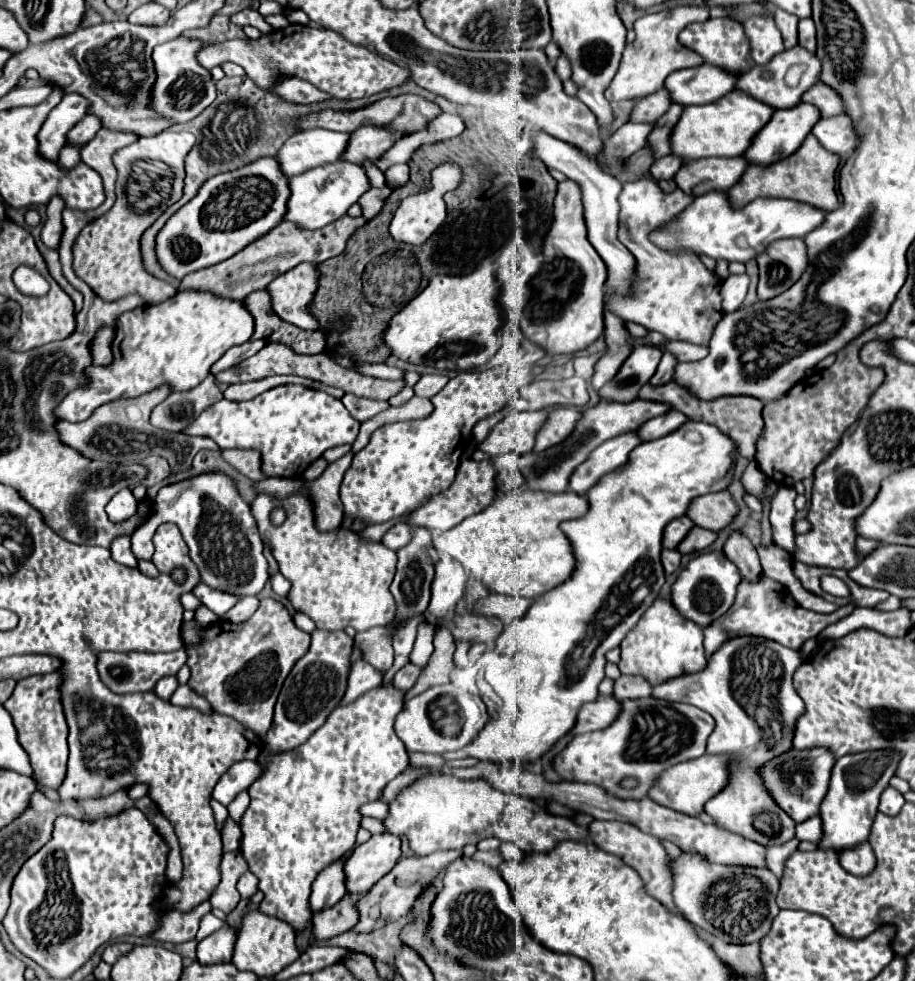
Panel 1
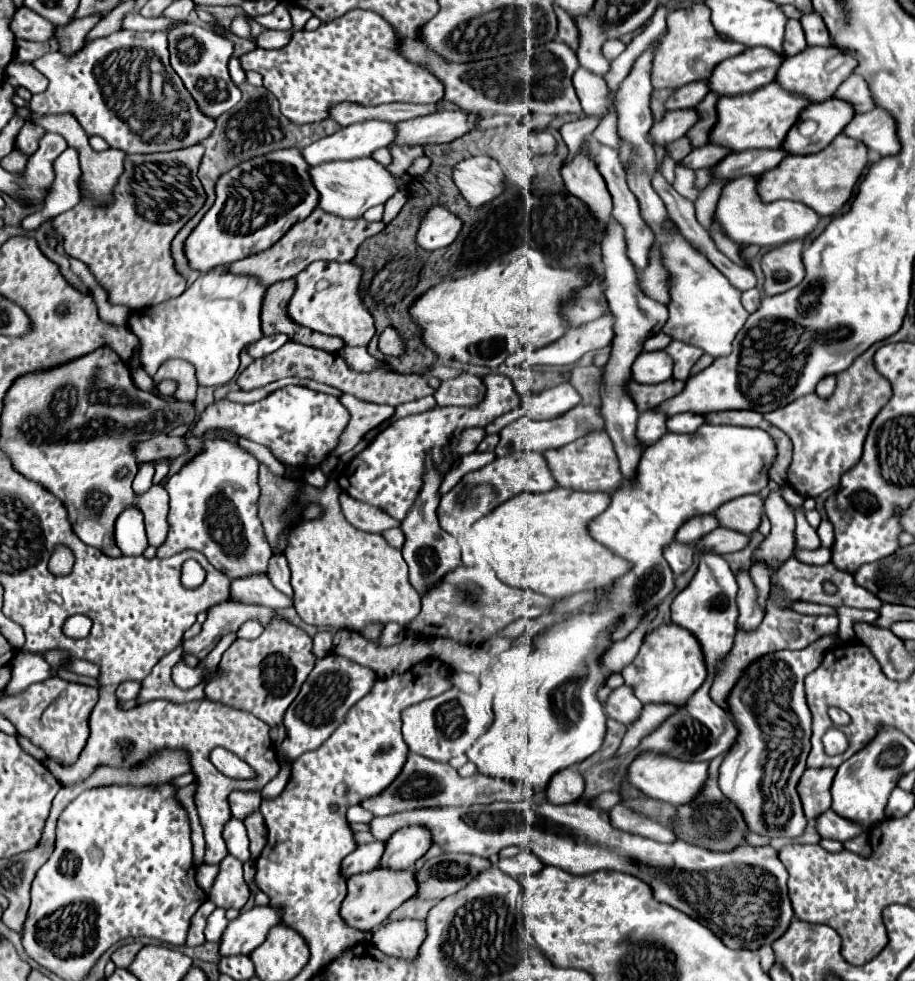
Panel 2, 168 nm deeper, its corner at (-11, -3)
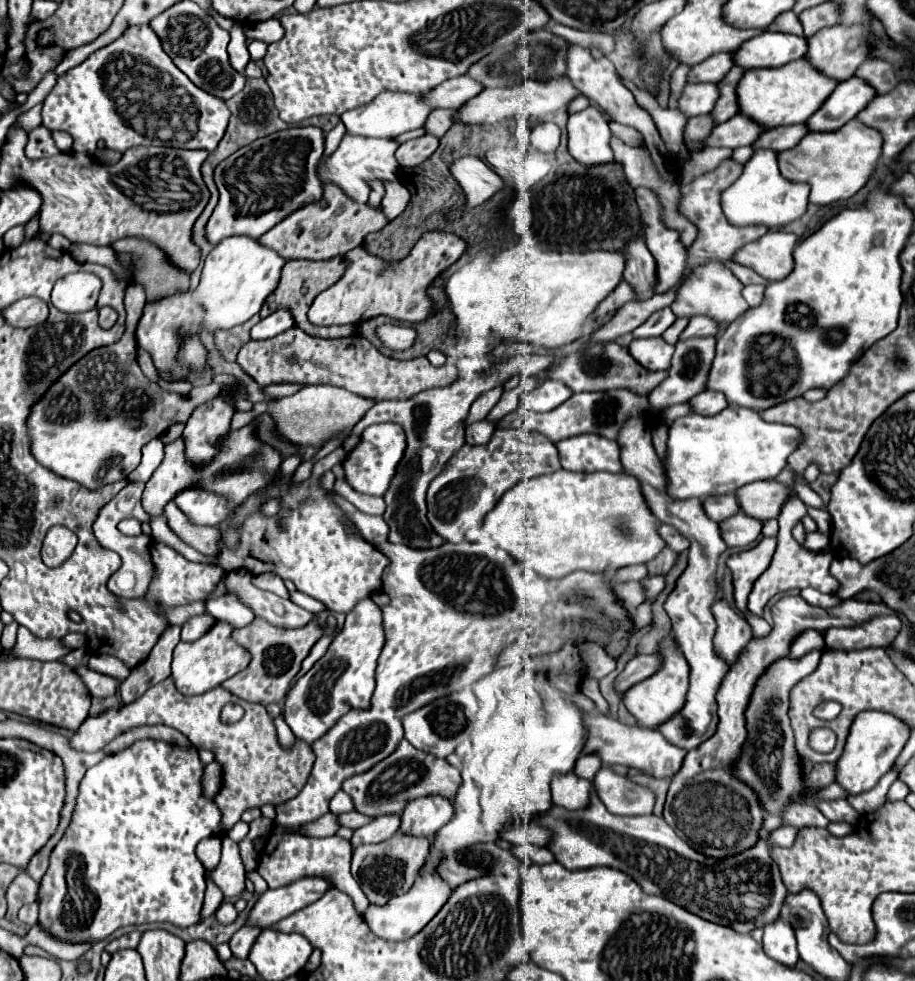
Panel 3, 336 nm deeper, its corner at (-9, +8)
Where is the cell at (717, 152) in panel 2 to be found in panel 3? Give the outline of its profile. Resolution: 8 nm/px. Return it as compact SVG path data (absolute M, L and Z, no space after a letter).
M732 116L730 120L716 124L712 134L704 140L704 148L708 146L720 146L720 148L740 148L740 146L752 146L752 142L762 134L760 126L756 122L748 122L748 118Z

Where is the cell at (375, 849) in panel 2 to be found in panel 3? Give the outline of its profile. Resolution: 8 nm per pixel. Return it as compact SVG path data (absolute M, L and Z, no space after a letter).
M378 816L370 824L358 828L352 836L352 846L362 846L362 844L376 844L388 840L392 834L396 834L400 826L400 816Z

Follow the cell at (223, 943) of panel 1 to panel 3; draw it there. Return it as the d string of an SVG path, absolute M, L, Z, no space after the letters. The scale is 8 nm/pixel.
M302 878L284 888L266 890L248 912L246 926L270 928L280 918L286 918L302 906L308 906L318 900L328 888L330 884L324 878Z

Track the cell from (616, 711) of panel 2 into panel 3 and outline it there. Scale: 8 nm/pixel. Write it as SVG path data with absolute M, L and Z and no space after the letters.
M640 654L640 656L634 656L626 664L626 668L618 674L618 678L614 682L616 692L622 696L628 688L632 688L634 684L638 684L644 678L648 678L650 674L654 674L658 670L658 666L660 666L660 656L658 654L650 654L650 656Z

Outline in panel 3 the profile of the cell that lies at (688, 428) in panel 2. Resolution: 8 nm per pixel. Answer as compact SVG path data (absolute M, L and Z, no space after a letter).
M704 390L702 394L696 394L696 398L692 398L688 404L692 412L700 416L714 416L728 406L728 402L724 402L724 394L712 390Z

